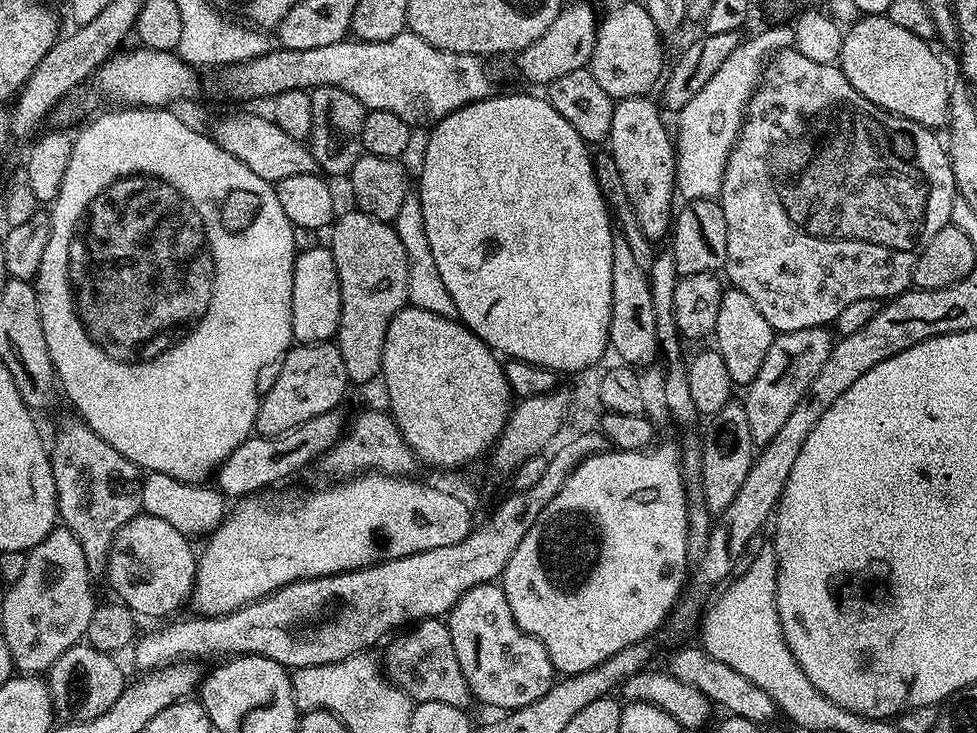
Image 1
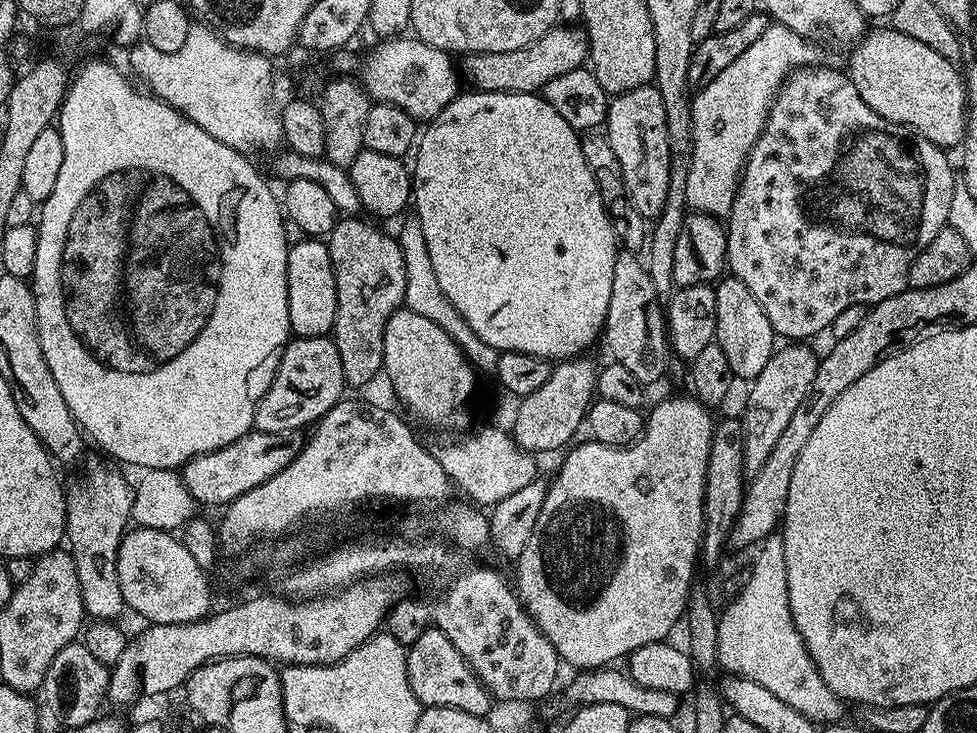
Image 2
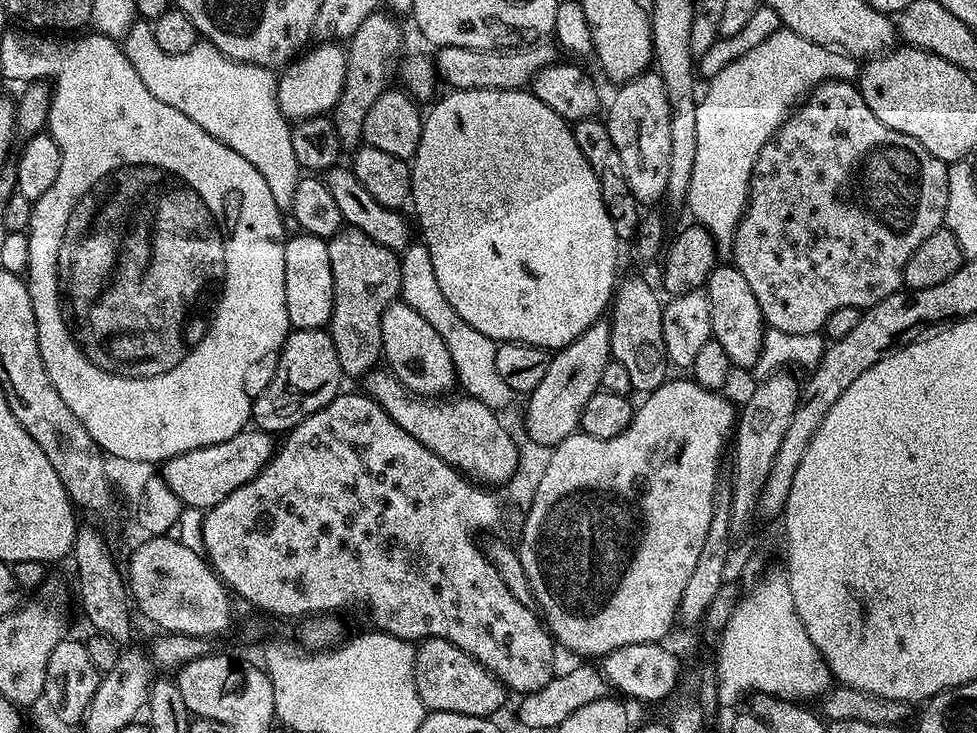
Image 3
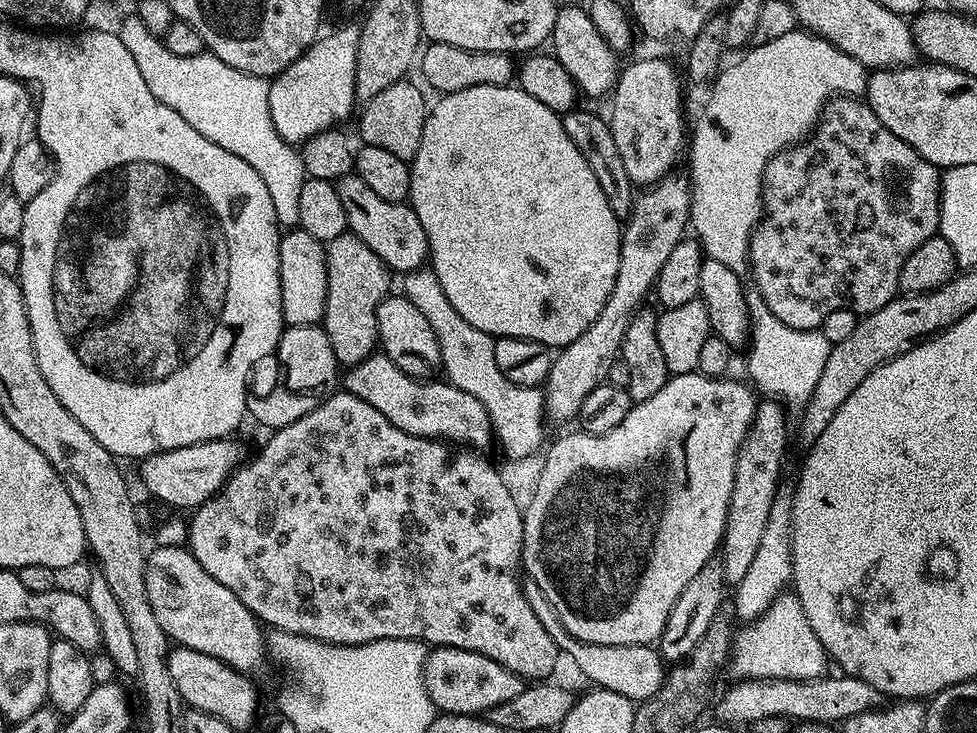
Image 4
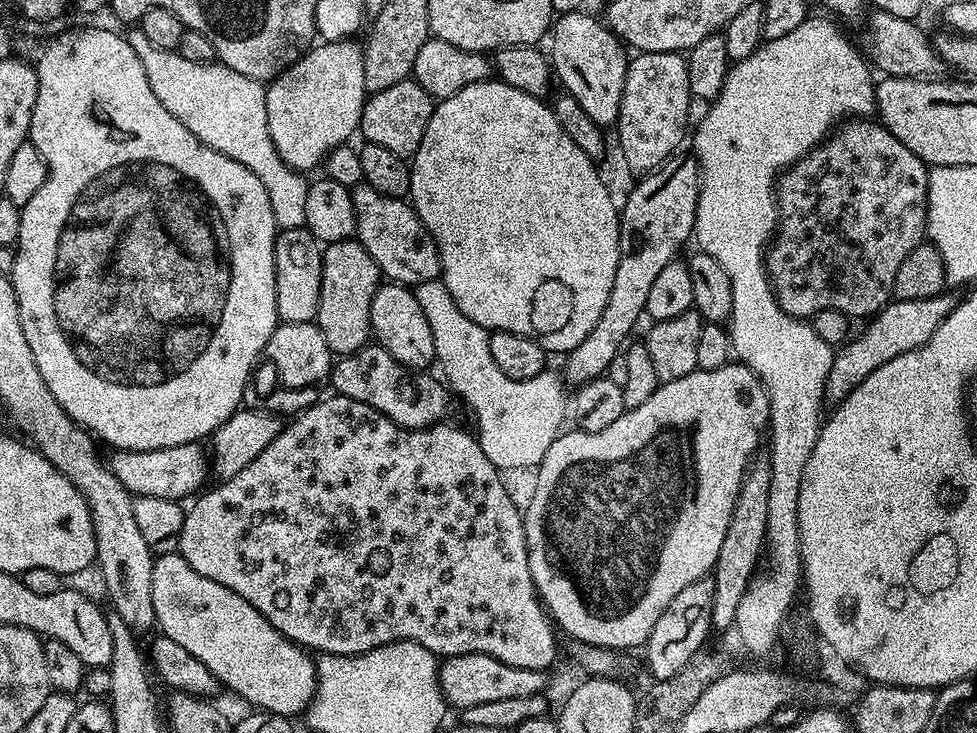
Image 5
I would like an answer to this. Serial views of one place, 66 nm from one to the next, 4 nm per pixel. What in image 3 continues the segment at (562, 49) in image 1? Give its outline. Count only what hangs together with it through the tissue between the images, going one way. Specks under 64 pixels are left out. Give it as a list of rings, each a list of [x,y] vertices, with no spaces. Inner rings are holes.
[[[532,42],[527,46],[515,48],[463,48],[462,46],[446,46],[439,49],[434,56],[436,75],[441,81],[449,84],[452,90],[524,90],[531,85],[534,74],[547,64],[557,63],[558,48],[552,42]]]

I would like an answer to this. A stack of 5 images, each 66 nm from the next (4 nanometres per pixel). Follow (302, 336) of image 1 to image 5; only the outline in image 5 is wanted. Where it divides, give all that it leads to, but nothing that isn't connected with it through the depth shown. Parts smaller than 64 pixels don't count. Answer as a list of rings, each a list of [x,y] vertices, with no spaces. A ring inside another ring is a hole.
[[[285,228],[277,235],[274,246],[276,271],[276,315],[283,322],[313,322],[318,310],[318,294],[322,290],[322,258],[320,241],[307,228]]]

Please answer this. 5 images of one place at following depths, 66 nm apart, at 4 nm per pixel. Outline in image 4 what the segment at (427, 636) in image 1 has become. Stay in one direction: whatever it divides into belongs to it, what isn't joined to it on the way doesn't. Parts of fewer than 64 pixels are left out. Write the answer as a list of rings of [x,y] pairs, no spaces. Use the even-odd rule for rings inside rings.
[[[433,647],[424,662],[424,685],[433,706],[450,716],[480,716],[494,706],[510,702],[522,694],[526,682],[518,674],[506,670],[494,658],[461,648]]]

